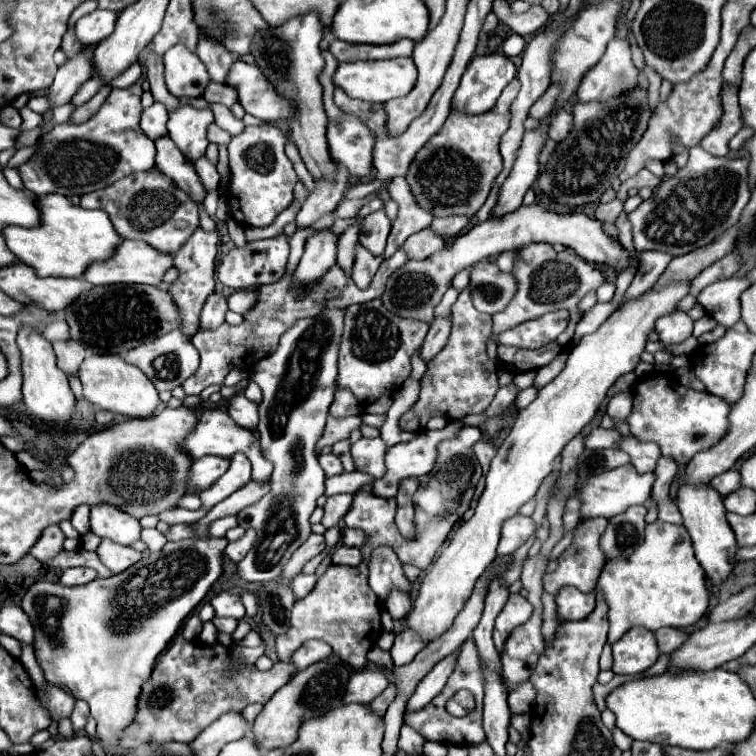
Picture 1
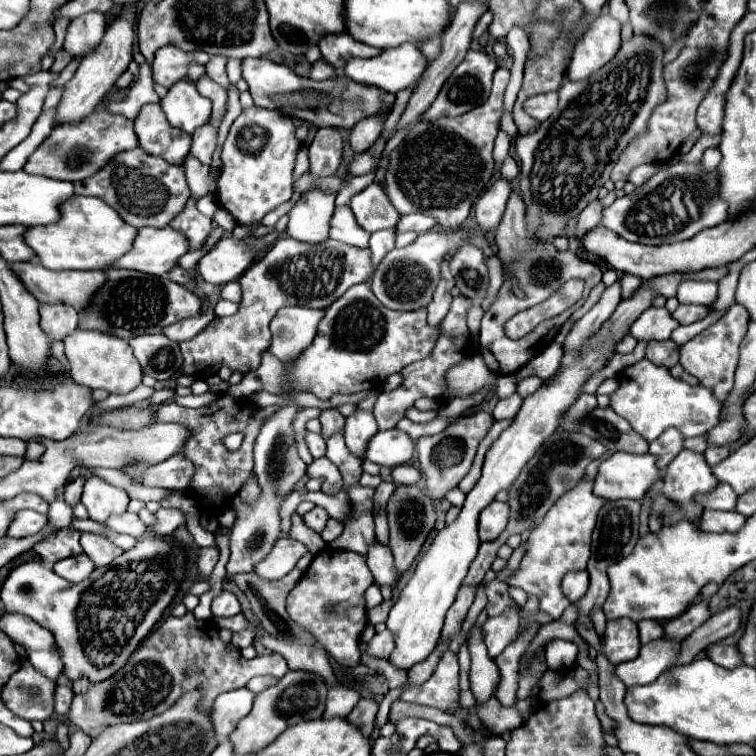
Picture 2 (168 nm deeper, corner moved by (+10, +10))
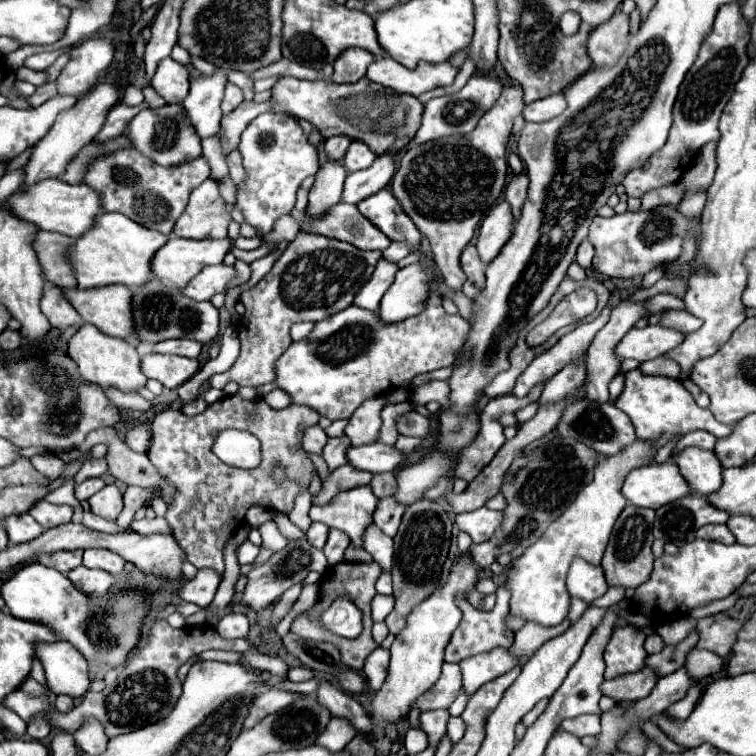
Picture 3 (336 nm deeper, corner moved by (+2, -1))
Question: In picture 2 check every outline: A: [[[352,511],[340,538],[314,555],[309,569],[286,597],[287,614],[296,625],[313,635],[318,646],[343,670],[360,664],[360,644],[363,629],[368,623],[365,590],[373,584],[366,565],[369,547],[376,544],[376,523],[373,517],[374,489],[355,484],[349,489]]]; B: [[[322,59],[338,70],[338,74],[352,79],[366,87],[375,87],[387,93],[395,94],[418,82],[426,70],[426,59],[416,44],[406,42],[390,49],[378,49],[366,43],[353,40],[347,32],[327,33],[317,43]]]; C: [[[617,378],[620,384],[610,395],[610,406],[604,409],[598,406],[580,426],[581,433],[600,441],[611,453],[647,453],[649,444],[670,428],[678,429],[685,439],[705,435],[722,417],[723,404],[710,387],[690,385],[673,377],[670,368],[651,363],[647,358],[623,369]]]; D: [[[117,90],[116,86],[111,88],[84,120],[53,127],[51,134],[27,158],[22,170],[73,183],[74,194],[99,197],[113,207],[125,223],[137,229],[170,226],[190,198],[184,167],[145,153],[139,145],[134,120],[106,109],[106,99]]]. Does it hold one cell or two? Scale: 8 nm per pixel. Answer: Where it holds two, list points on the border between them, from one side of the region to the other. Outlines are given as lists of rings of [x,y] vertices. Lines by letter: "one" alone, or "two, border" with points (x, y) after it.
A: two, border (327, 547), (353, 550), (365, 556)
B: two, border (382, 52), (370, 57), (349, 56), (343, 63), (341, 74)
C: two, border (609, 406), (630, 425), (649, 443)
D: two, border (139, 146), (117, 152), (95, 174), (72, 182)

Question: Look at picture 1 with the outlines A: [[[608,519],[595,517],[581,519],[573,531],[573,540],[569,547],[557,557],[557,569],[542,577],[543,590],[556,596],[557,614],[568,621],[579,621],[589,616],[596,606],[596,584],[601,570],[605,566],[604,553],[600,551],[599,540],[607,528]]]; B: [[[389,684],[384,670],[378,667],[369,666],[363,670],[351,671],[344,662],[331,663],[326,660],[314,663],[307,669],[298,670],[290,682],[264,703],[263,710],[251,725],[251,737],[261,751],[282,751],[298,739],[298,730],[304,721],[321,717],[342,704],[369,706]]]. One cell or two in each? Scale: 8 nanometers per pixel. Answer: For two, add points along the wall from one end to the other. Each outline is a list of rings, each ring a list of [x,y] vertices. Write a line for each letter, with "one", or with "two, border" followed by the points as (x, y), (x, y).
A: two, border (595, 591), (582, 592), (575, 586), (565, 585), (557, 595)
B: two, border (352, 671), (343, 692), (343, 703)

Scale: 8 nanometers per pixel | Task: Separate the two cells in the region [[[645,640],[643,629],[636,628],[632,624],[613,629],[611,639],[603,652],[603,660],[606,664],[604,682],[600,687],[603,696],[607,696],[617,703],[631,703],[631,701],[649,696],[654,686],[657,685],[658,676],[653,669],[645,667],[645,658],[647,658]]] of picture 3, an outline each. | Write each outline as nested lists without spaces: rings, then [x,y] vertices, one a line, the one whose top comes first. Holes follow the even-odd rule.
[[[632,624],[613,629],[611,639],[603,652],[606,664],[604,680],[638,672],[645,667],[645,632]]]
[[[644,667],[638,672],[621,675],[614,680],[604,680],[600,692],[617,703],[631,703],[649,696],[657,685],[657,679],[653,669]]]

